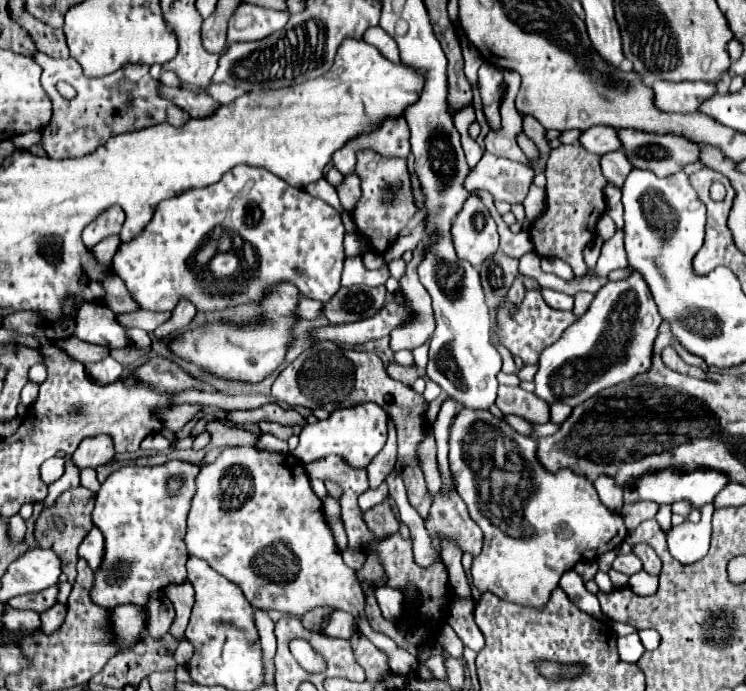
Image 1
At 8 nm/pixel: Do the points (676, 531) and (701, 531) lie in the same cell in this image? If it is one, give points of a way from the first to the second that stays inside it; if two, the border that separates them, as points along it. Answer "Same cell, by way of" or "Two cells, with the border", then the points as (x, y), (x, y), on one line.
Same cell, by way of (689, 530)

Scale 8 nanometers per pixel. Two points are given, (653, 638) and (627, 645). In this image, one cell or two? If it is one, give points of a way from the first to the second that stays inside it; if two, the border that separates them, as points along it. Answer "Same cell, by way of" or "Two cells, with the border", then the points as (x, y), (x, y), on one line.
Two cells, with the border (638, 631), (640, 640), (644, 645), (645, 651)

